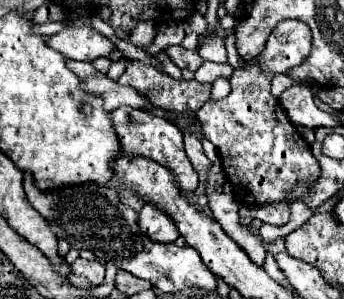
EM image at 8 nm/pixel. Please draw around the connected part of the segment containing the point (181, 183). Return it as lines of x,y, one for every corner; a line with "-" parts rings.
120,106
112,112
112,122
116,128
116,134
120,138
120,146
124,148
124,154
128,158
150,158
154,162
158,162
160,166
164,166
166,170
170,170
176,178
176,186
180,188
182,194
190,194
198,188
198,172
192,168
186,152
184,152
184,142
182,142
182,132
168,120
152,116
144,110
136,110
130,106

